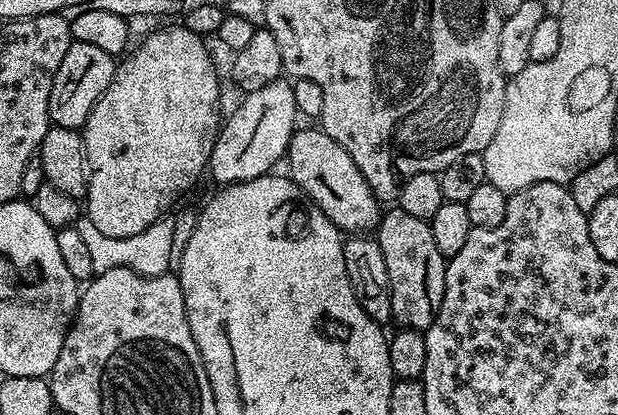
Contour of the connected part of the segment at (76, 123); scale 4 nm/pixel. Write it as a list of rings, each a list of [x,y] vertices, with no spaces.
[[[74,41],[60,59],[56,79],[50,92],[50,119],[54,125],[65,129],[81,130],[88,115],[93,113],[94,104],[104,95],[104,91],[116,80],[116,61],[108,51],[92,47],[88,43]]]

